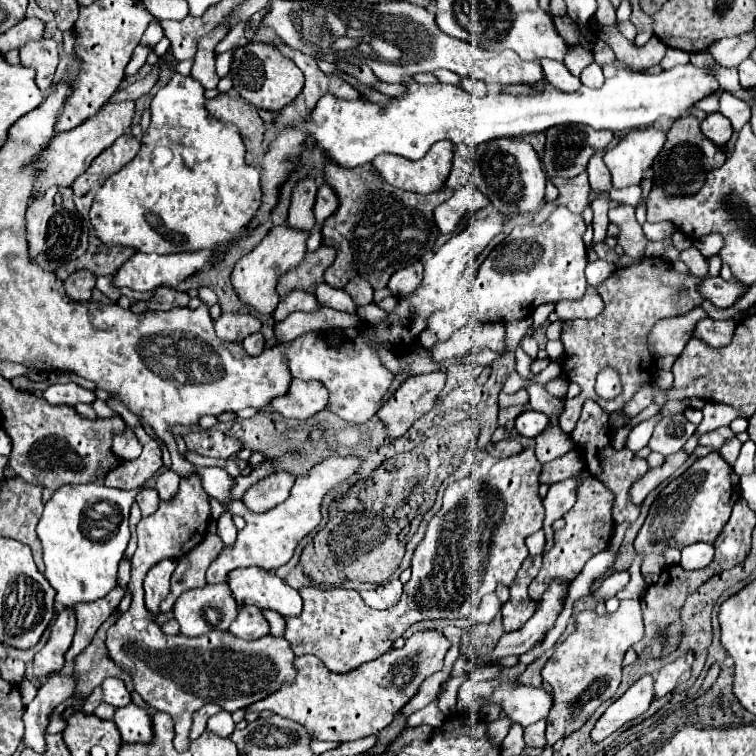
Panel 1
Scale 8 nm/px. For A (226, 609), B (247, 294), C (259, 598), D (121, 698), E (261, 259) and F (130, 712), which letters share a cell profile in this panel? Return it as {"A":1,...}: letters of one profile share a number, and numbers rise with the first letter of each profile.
{"A":1,"B":2,"C":3,"D":4,"E":2,"F":5}

